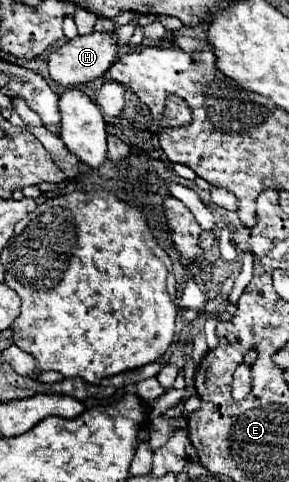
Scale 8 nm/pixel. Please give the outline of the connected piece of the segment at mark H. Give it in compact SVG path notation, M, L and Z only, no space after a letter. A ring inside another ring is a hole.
M91 31L89 35L79 35L71 41L67 41L63 47L55 49L49 53L47 63L49 63L49 75L55 83L63 87L73 87L79 83L91 83L109 69L109 65L117 59L121 45L113 37L113 31Z

